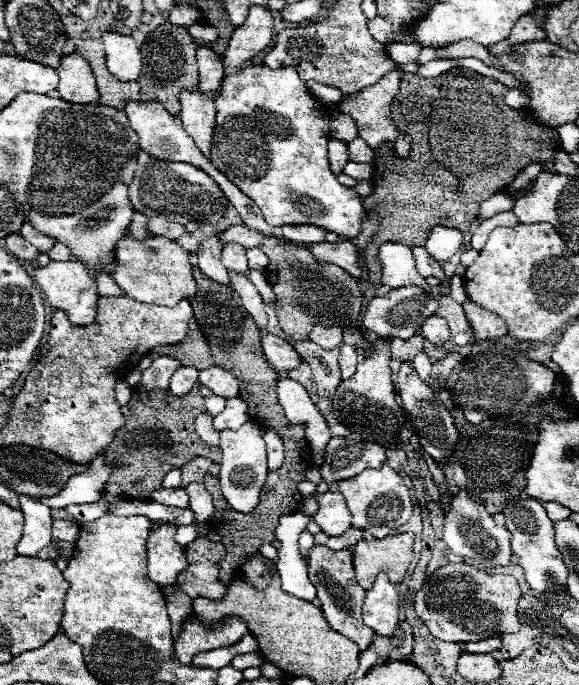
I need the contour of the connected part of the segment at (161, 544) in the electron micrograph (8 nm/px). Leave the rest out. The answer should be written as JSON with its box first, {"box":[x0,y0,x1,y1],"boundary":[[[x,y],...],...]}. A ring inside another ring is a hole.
{"box":[147,524,187,586],"boundary":[[[159,524],[153,526],[147,538],[147,556],[149,556],[149,578],[159,586],[175,584],[177,574],[185,570],[187,558],[185,548],[175,542],[177,526]]]}

